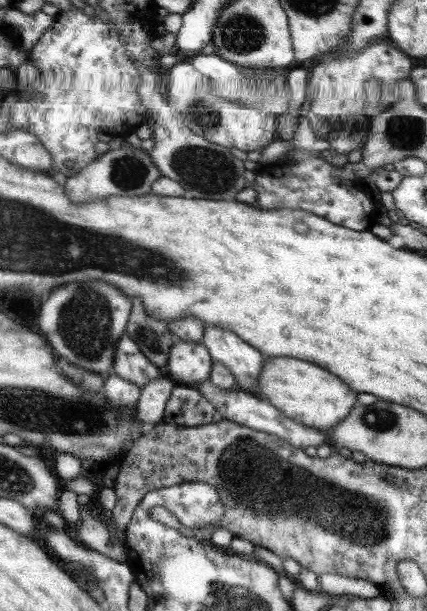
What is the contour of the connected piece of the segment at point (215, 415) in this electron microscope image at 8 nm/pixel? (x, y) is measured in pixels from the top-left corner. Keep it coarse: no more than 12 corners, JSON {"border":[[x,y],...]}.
{"border":[[176,385],[164,424],[199,426],[223,417],[194,388]]}

